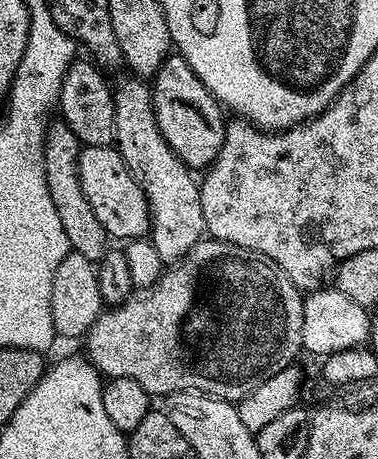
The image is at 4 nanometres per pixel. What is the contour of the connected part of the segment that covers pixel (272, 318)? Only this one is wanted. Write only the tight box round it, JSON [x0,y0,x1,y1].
[85,238,304,402]

